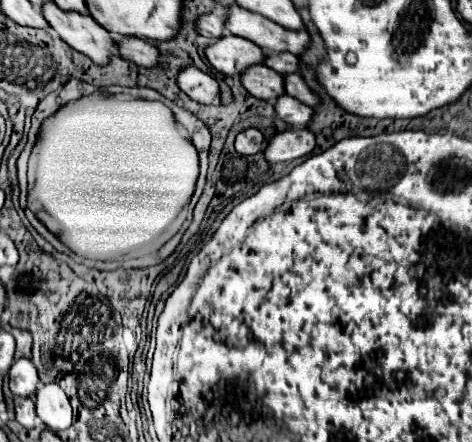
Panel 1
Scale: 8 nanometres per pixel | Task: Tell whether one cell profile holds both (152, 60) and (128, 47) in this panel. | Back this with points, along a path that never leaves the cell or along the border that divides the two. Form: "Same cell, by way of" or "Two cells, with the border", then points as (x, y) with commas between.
Same cell, by way of (150, 60)

